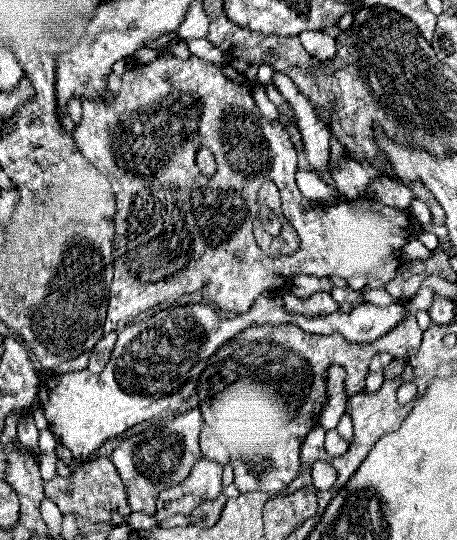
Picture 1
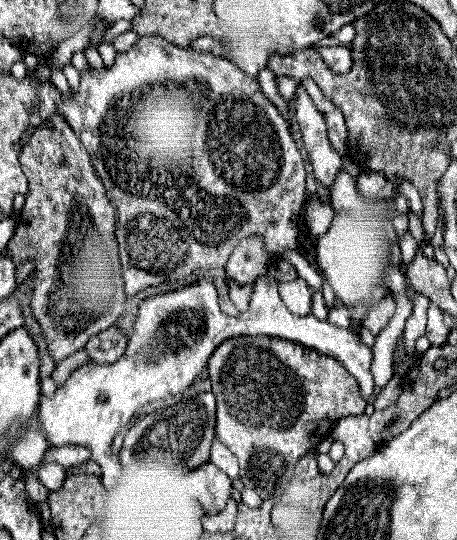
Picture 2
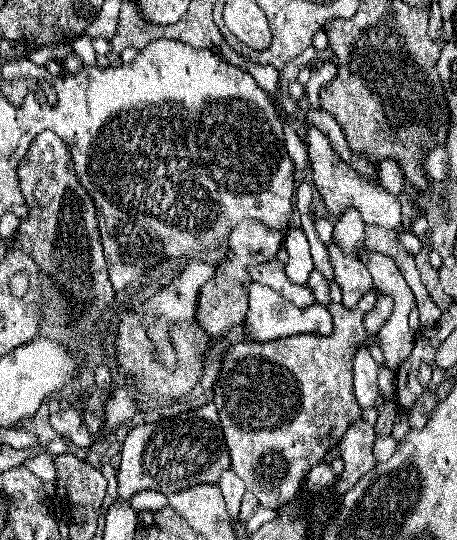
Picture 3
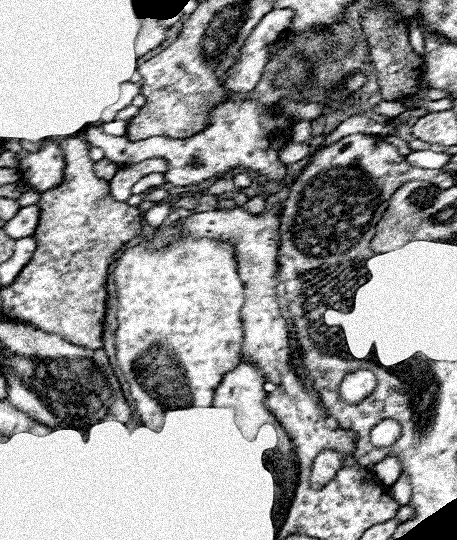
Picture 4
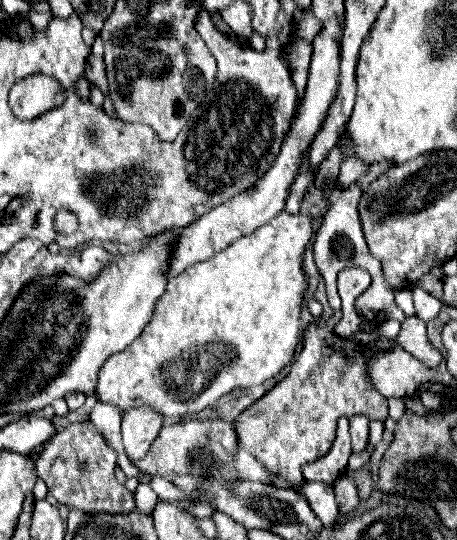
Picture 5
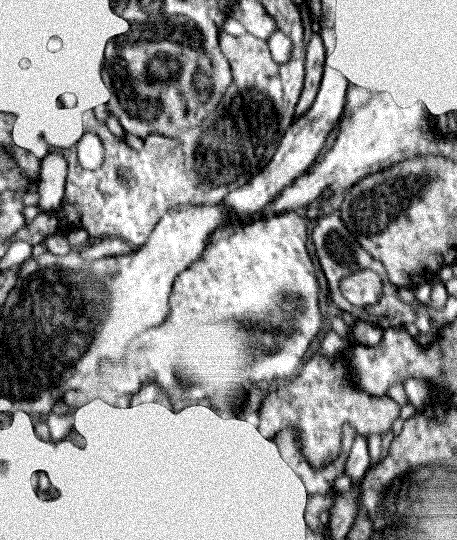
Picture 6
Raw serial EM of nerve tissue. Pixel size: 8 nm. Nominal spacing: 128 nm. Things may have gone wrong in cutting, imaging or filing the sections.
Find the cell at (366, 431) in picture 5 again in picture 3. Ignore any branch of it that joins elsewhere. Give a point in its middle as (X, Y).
(366, 370)

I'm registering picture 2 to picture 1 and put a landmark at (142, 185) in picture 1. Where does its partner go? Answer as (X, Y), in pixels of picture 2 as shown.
(139, 188)

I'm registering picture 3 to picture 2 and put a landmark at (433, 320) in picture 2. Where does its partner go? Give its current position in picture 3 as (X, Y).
(426, 306)

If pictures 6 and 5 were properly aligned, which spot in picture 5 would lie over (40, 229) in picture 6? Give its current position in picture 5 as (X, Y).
(27, 235)

